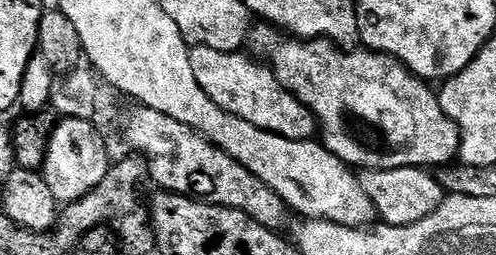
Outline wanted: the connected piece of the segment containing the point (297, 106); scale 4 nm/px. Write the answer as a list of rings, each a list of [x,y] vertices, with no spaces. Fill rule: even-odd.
[[[191,48],[193,74],[201,82],[201,90],[237,118],[251,122],[261,130],[281,134],[294,140],[310,140],[316,135],[317,121],[311,112],[291,92],[286,92],[281,82],[266,63],[258,64],[255,60],[243,56],[242,51],[222,52],[208,48]]]

